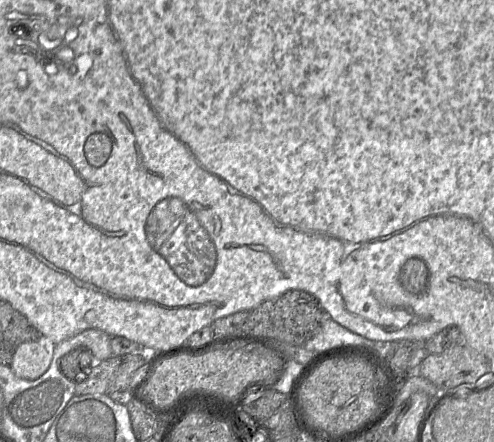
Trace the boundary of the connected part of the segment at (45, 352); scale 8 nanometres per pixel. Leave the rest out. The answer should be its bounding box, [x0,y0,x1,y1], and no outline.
[11,338,53,380]

